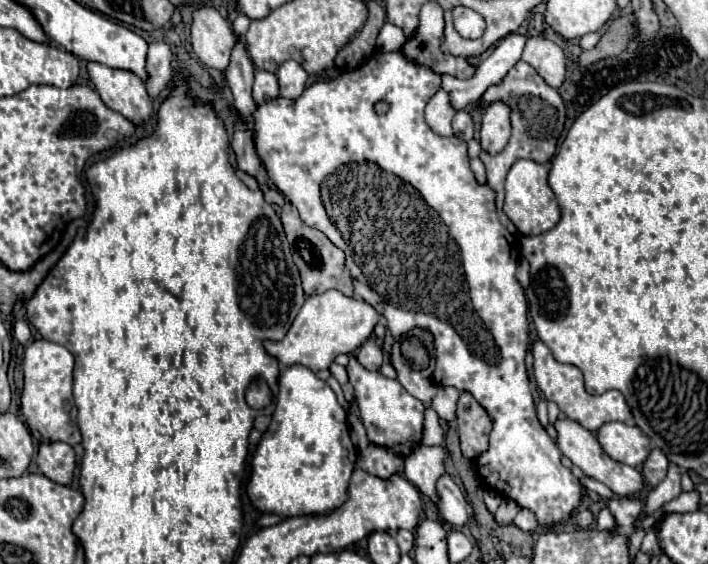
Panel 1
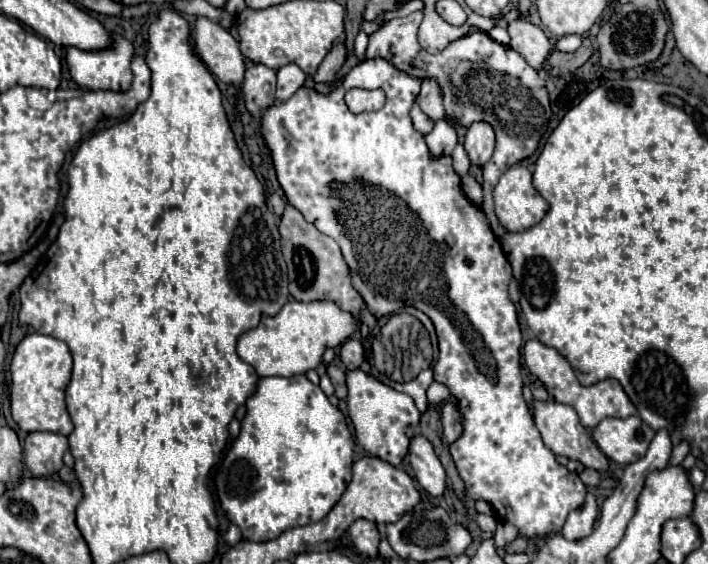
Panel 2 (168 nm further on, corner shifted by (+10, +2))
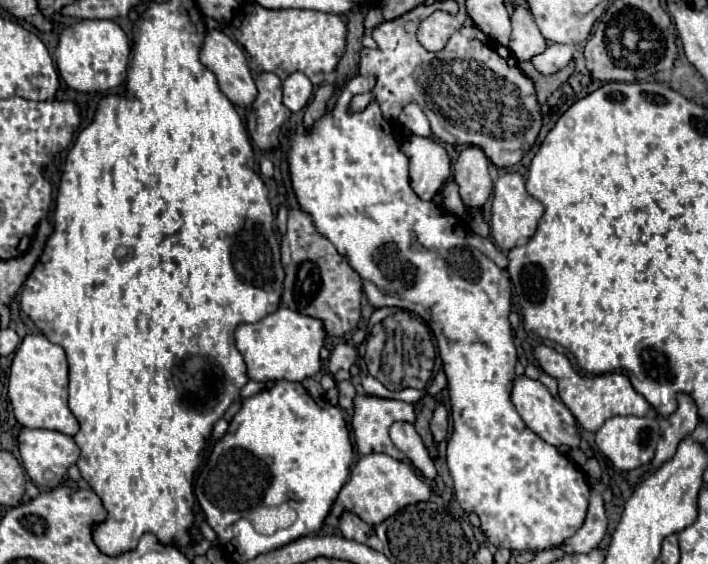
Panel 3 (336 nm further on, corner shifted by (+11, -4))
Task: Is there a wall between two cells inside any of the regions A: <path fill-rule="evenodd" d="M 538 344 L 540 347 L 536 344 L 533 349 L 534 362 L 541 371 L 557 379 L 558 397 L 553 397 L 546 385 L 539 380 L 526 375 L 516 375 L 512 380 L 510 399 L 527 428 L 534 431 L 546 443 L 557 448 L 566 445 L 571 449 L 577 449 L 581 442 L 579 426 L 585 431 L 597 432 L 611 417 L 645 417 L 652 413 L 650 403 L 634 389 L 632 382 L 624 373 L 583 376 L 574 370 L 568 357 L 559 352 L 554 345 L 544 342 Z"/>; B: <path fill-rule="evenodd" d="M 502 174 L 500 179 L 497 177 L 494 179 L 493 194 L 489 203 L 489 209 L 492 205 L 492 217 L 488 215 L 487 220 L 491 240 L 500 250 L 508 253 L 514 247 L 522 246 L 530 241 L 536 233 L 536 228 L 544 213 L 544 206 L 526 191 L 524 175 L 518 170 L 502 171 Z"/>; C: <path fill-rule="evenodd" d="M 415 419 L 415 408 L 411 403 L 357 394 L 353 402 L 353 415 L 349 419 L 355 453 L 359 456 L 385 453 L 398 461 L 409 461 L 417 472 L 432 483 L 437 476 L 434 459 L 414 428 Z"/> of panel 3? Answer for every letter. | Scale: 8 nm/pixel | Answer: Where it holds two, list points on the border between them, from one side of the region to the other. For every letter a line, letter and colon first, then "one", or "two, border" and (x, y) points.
A: two, border (558, 396), (569, 411), (579, 425)
B: one
C: two, border (412, 424), (408, 421), (395, 421), (388, 432), (391, 441), (406, 459)

